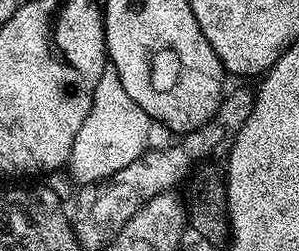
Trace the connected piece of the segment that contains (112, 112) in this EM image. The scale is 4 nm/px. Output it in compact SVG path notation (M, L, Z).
M110 67L104 69L97 83L97 91L93 91L93 107L89 107L89 115L85 115L85 123L81 123L77 139L73 139L69 162L72 179L79 181L80 186L93 185L121 171L121 167L129 167L129 163L133 163L133 159L137 159L148 148L147 125L147 113L141 111L125 87L121 87L117 71Z

